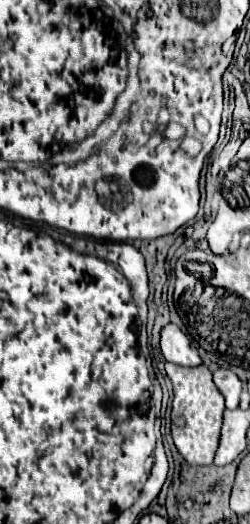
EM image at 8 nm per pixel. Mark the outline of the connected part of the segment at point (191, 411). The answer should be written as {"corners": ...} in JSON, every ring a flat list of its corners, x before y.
{"corners":[[173,363,165,365,167,375,173,383,173,411,171,411,171,435,177,451,189,465,211,465,219,447,225,399,211,379,211,371,205,365,179,367]]}

